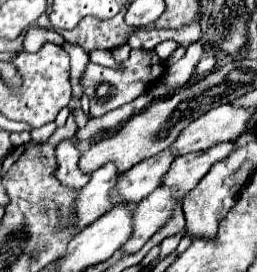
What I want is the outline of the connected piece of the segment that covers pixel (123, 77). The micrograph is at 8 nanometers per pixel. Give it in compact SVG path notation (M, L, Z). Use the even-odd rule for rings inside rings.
M131 50L131 56L125 62L119 62L119 68L105 68L89 62L83 76L83 92L91 98L89 116L103 116L109 110L121 108L123 104L133 102L137 96L145 94L159 80L153 78L153 54L153 50Z

